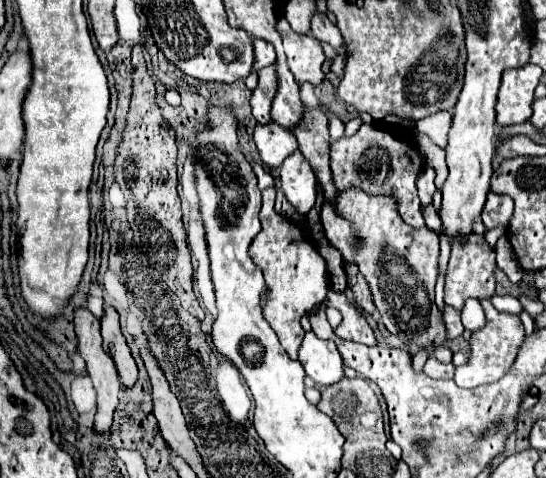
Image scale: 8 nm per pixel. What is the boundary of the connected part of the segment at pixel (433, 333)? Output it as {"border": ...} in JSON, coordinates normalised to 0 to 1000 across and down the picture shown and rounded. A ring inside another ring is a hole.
{"border":[[[630,397],[619,406],[619,439],[612,431],[590,431],[586,460],[593,469],[593,490],[604,510],[626,531],[634,548],[648,548],[670,590],[678,594],[685,636],[696,653],[696,674],[729,707],[736,707],[751,724],[766,724],[777,732],[795,732],[817,715],[817,678],[810,669],[810,653],[795,632],[795,594],[802,577],[802,490],[788,477],[755,477],[736,456],[729,456],[725,423],[714,410],[681,410],[667,397]],[[652,502],[663,502],[656,515]]]}

